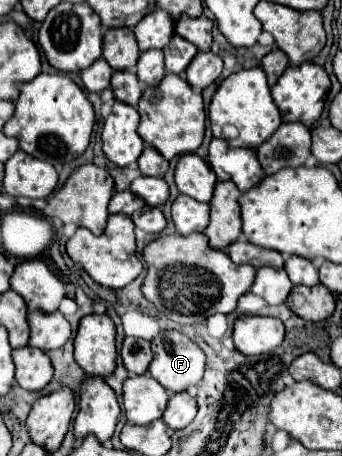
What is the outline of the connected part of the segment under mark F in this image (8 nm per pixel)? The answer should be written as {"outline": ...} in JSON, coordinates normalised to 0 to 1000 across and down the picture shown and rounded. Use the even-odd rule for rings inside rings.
{"outline":[[[520,724],[468,728],[444,746],[444,772],[450,772],[450,785],[444,785],[433,811],[439,811],[444,829],[462,833],[480,851],[491,851],[503,860],[538,860],[538,855],[550,855],[550,846],[573,846],[591,833],[596,772],[544,732],[532,732]]]}

